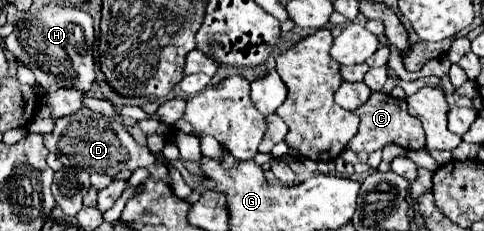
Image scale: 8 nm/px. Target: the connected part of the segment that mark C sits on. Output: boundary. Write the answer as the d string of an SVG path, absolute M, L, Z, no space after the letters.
M372 93L372 97L360 107L354 111L358 117L360 117L360 127L358 127L358 133L356 137L348 143L348 149L352 149L354 153L360 153L360 151L366 151L366 153L372 153L376 149L382 149L384 145L388 143L396 143L404 149L422 149L426 145L424 141L424 129L422 129L422 123L412 117L408 113L408 103L406 99L396 99L388 93Z

